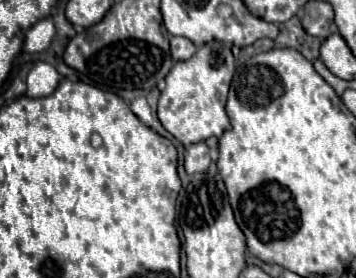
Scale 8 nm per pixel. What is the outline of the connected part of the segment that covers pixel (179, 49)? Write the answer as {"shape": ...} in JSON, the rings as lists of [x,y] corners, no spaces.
{"shape":[[[173,36],[171,38],[171,56],[173,60],[189,60],[189,56],[193,56],[193,52],[197,52],[197,46],[181,36]]]}

